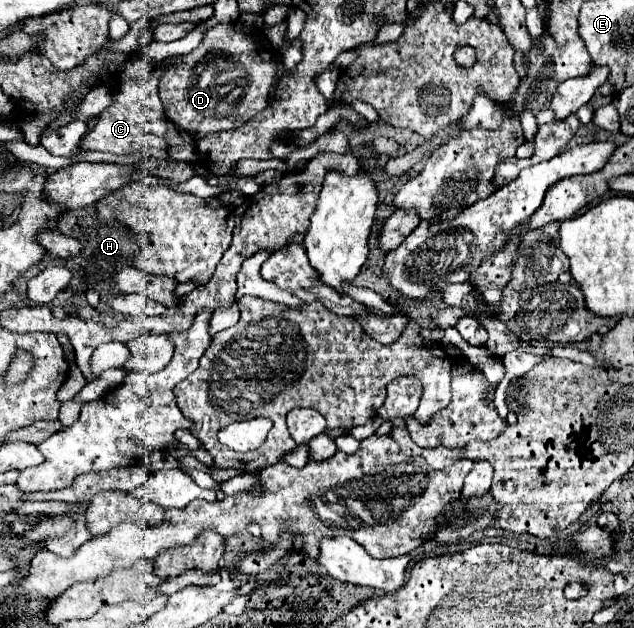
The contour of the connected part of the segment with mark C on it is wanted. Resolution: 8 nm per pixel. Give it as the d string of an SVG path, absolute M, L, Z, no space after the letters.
M164 59L152 67L152 73L148 79L124 81L116 93L114 105L110 105L106 111L100 113L96 125L82 139L80 147L90 149L90 151L106 151L106 153L114 153L114 155L130 155L130 153L136 153L146 147L146 139L144 139L146 133L154 133L154 135L162 137L166 133L166 125L164 125L166 115L164 115L162 101L158 97L158 83L160 83L162 75L166 73L166 69L170 69L170 63Z

